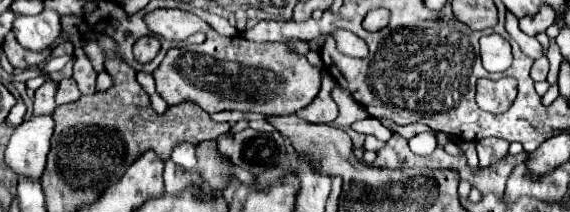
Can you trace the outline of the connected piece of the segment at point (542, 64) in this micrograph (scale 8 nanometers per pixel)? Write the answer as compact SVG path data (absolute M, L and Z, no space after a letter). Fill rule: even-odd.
M539 57L539 59L535 59L535 63L533 63L531 79L533 79L533 81L545 81L545 79L547 79L547 71L549 71L549 61L547 61L547 57Z

